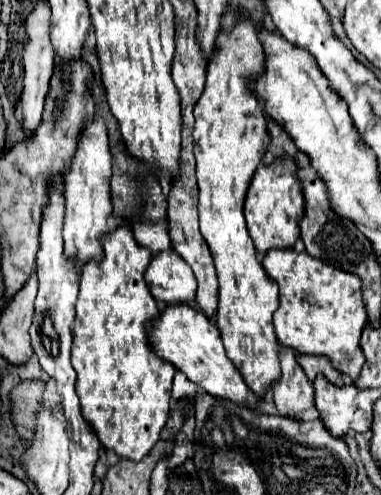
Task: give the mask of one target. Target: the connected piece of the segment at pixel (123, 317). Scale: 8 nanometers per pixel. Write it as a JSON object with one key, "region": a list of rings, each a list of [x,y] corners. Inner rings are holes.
{"region":[[[128,225],[110,231],[100,241],[104,247],[104,257],[100,263],[84,263],[76,301],[76,319],[72,331],[72,367],[78,373],[76,393],[80,397],[82,417],[88,421],[102,447],[114,451],[120,459],[140,461],[158,443],[160,431],[166,425],[174,367],[156,357],[146,341],[146,323],[160,313],[144,281],[144,271],[152,259],[150,249],[144,249],[136,243]]]}

